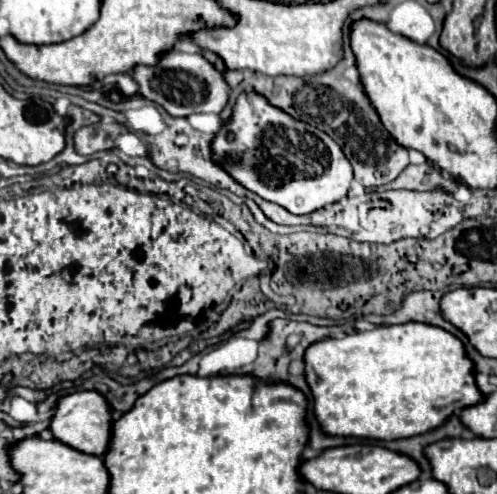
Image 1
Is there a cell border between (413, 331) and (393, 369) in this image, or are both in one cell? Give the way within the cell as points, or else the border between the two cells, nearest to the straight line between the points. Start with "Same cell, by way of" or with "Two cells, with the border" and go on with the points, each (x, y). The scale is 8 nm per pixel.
Same cell, by way of (403, 350)

